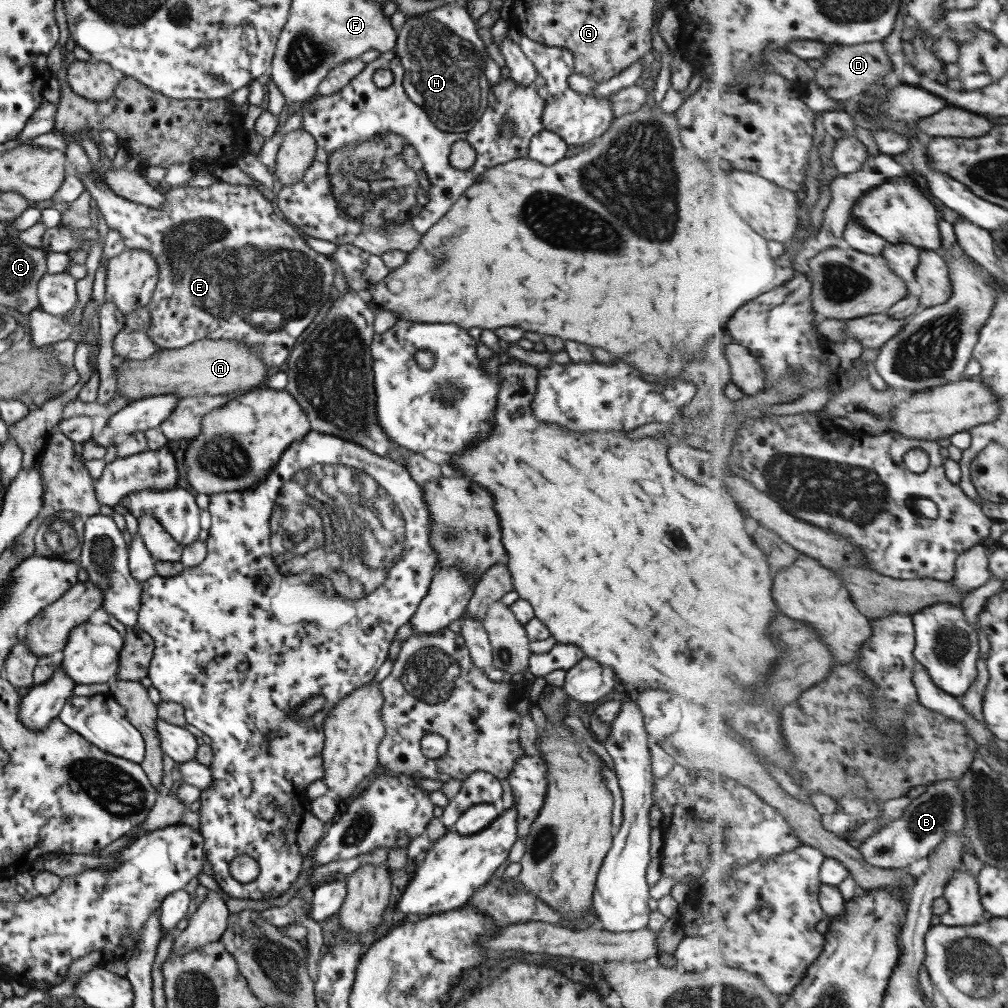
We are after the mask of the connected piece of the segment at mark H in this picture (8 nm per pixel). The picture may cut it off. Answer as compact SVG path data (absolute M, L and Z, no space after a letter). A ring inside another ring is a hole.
M449 3L419 16L411 16L396 29L396 36L393 51L401 63L401 85L407 98L418 107L424 108L431 124L435 124L435 128L439 131L468 132L487 106L489 84L483 68L487 60L486 37L477 30L474 20L467 14L465 7Z

